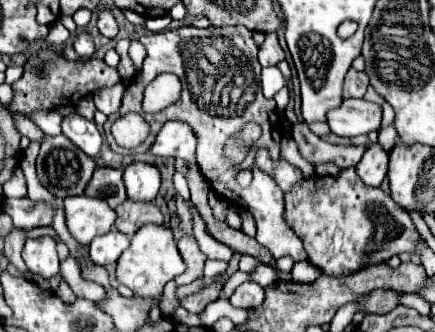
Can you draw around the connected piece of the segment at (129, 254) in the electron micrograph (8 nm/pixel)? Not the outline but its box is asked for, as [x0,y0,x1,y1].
[115,223,185,299]

